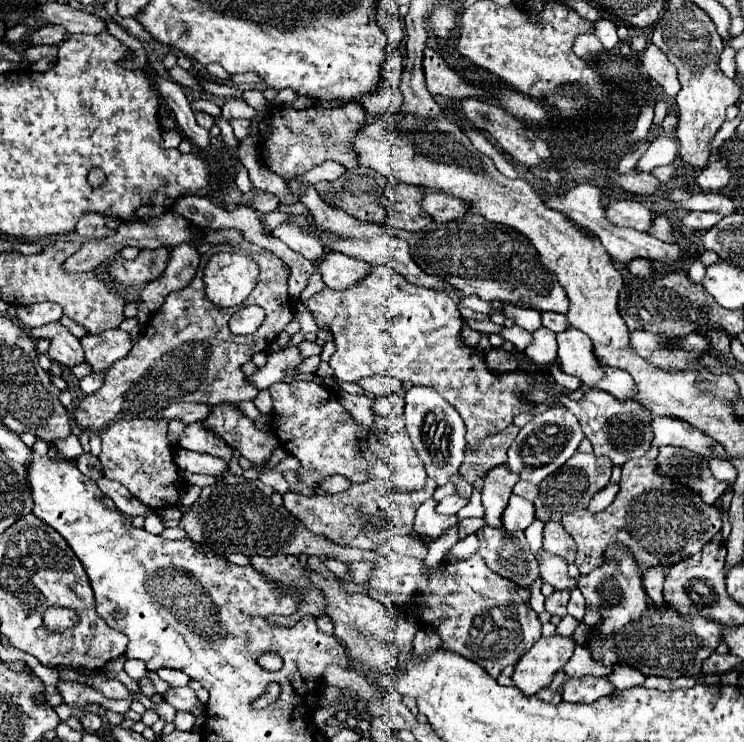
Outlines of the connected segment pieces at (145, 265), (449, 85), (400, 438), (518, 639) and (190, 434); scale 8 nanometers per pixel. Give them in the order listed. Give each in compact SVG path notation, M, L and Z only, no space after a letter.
M143 249L135 261L115 259L105 267L105 273L109 273L111 279L117 279L123 287L147 283L151 279L157 279L157 275L163 273L169 259L169 249L157 249L149 251Z
M431 47L425 49L423 71L427 79L427 89L433 95L465 99L465 97L485 97L487 93L481 87L469 85L455 69L445 65L445 59Z
M381 431L379 435L373 435L369 443L377 443L377 455L391 467L395 491L413 493L419 491L421 485L425 485L427 473L423 461L417 457L417 453L413 453L411 441L405 431Z
M411 555L379 557L373 563L373 573L369 579L369 591L385 591L397 607L409 607L409 599L415 599L417 621L423 627L433 629L441 637L441 649L455 651L477 665L481 665L493 679L501 675L507 665L517 665L517 661L531 649L531 645L541 637L541 621L529 605L529 593L509 579L493 573L481 555L471 555L459 561L441 561L437 567L429 569L423 559Z
M199 421L185 427L185 431L181 433L179 445L189 451L223 457L227 462L233 457L233 451L228 445L225 445L225 441L221 441L221 437L217 437L217 433L209 433Z

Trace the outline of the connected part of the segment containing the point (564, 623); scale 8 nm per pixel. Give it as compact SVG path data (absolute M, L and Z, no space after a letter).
M565 615L561 619L561 623L557 625L557 633L561 633L561 635L573 635L575 627L577 627L577 619L571 617L571 615Z

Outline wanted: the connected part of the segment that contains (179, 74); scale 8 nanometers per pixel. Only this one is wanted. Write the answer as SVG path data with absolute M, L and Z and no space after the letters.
M175 65L172 70L169 70L169 75L175 82L183 86L187 86L194 91L202 90L198 82L195 80L195 77L190 72L182 69L178 65Z

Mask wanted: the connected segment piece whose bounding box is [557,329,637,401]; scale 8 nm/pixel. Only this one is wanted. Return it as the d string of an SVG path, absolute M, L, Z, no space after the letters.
M567 329L563 333L557 333L557 345L559 345L559 363L563 367L563 371L567 375L573 375L577 379L581 379L583 389L599 389L599 391L607 391L613 397L617 397L619 401L637 401L637 385L635 381L629 377L629 373L625 373L623 369L611 367L611 365L597 365L597 357L593 353L593 345L589 341L589 337L585 337L585 333L581 333L579 329Z

